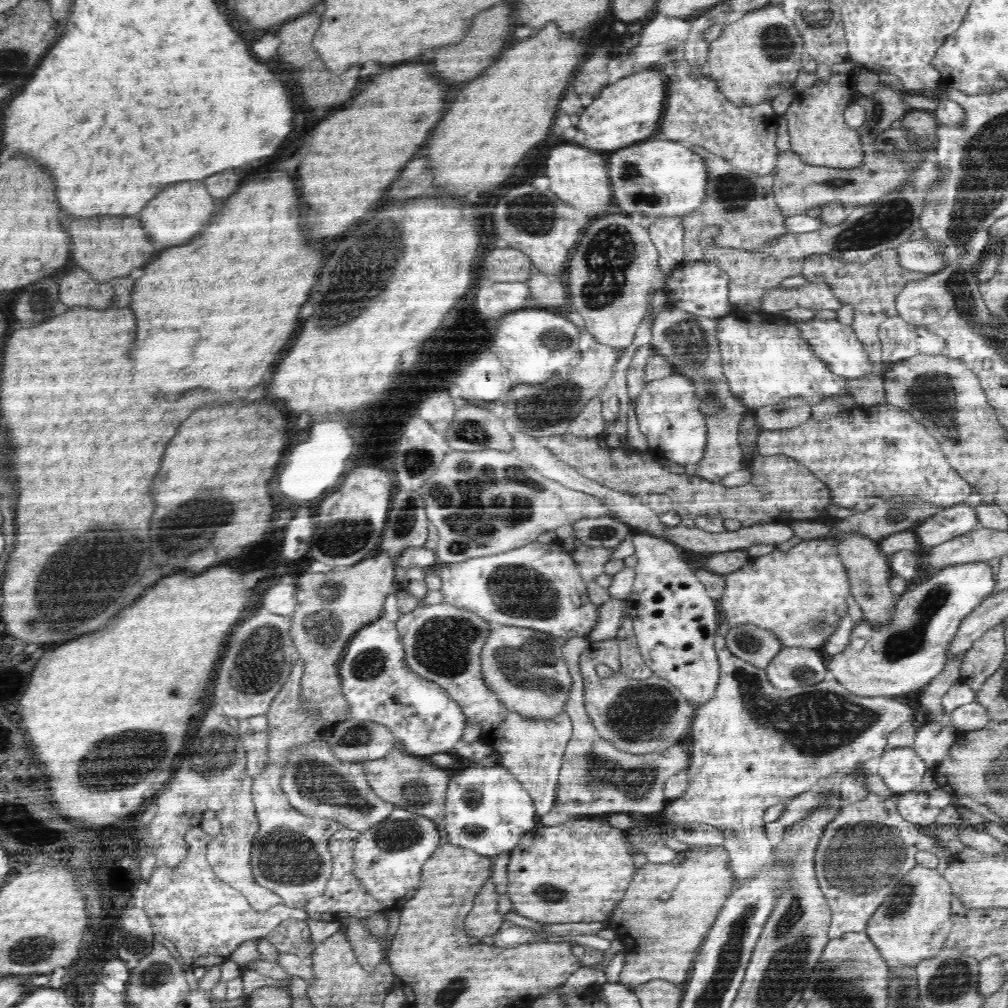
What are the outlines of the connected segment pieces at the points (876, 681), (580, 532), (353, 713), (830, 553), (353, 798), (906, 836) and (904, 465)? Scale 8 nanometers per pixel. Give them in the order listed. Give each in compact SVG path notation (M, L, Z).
M967 562L964 564L957 564L952 566L946 566L942 570L932 575L932 578L927 578L926 581L921 582L916 588L905 591L902 595L898 596L896 607L894 607L894 616L892 616L892 622L890 624L882 624L882 626L871 626L867 620L862 620L860 624L853 624L852 634L850 634L850 642L846 646L844 652L836 654L836 656L825 656L826 670L830 676L834 676L838 682L844 685L846 690L857 694L858 696L870 697L870 696L900 696L900 694L908 694L912 690L923 690L927 684L936 678L937 674L943 671L944 665L947 660L947 648L948 643L955 637L956 631L960 626L960 623L966 618L975 608L979 606L986 598L995 592L995 575L992 571L992 567L987 562Z
M610 516L583 518L572 525L577 542L590 548L614 548L635 533L635 529L630 525Z
M395 593L388 594L383 604L383 611L385 613L383 616L356 631L345 647L343 658L338 664L342 694L346 697L349 706L345 718L358 722L367 720L385 726L395 738L396 748L410 755L428 758L433 754L452 753L467 726L466 717L460 706L443 688L408 670L403 644L396 630L396 623L401 615L397 609Z
M804 539L787 552L774 548L771 553L750 559L740 570L724 575L724 580L724 592L718 601L729 628L742 624L759 626L773 632L784 647L821 650L824 642L836 630L838 620L849 614L847 600L852 596L850 581L846 567L838 555L838 543L832 539Z
M324 739L290 748L288 757L290 762L284 766L280 787L290 805L303 816L330 818L342 824L342 828L364 833L391 816L396 808L372 790L361 762L338 760Z
M866 798L864 806L856 803L856 806L842 806L840 814L834 818L824 832L820 846L816 849L814 862L815 874L821 891L826 895L828 906L831 910L831 924L829 938L840 938L842 934L864 932L868 920L876 912L876 909L885 901L890 894L892 886L896 886L909 871L915 870L917 866L916 854L920 850L926 850L936 855L939 859L939 869L946 869L954 858L946 855L941 846L923 832L920 826L910 824L902 818L896 810L896 802L892 800L876 800Z
M890 403L884 406L876 406L876 418L870 416L866 410L853 407L852 412L840 412L838 416L832 416L828 420L816 422L816 420L806 420L804 424L794 428L784 428L784 430L762 429L756 441L756 452L759 456L779 456L796 460L810 472L814 473L832 490L830 498L833 504L842 506L846 511L854 507L862 498L868 496L882 496L882 498L919 498L929 500L938 508L948 508L964 503L964 500L972 494L974 487L954 472L948 460L942 454L940 444L936 439L928 434L928 429L916 422L912 415L901 408L892 406Z

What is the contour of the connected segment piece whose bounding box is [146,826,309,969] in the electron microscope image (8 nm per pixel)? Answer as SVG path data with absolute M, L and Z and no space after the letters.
M194 826L186 834L190 846L186 864L176 872L158 864L146 890L146 912L150 920L158 926L162 936L174 943L183 962L193 969L226 962L240 944L265 937L278 925L292 919L309 921L306 909L290 908L283 903L264 912L254 910L238 890L214 876L206 862L206 846L210 840L210 834Z

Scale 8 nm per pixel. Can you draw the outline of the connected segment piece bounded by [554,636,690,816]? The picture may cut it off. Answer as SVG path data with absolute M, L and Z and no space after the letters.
M575 636L567 639L562 646L563 659L572 675L565 712L571 718L574 730L562 756L554 810L568 816L606 812L640 812L641 815L653 815L654 812L661 812L669 802L664 796L664 784L674 774L687 770L690 753L684 750L681 743L676 742L668 750L628 754L618 750L596 732L584 706L584 679L580 672L580 654L589 645L589 641L588 636Z

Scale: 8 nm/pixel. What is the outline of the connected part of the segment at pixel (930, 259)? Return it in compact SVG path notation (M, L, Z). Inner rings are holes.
M923 236L915 241L906 241L897 248L899 265L910 272L934 274L945 268L941 257L941 246Z

